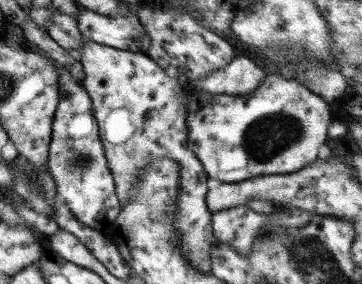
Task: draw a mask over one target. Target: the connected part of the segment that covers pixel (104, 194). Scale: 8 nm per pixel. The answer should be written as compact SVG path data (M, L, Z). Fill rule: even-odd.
M24 41L30 51L39 53L53 62L58 82L58 103L51 123L51 140L47 149L47 160L45 165L52 179L55 181L55 190L59 198L67 205L70 213L86 227L100 230L104 225L110 224L120 212L118 198L116 197L115 185L112 174L107 168L104 150L97 132L97 123L91 108L91 99L83 87L70 75L70 72L53 59L35 43Z

